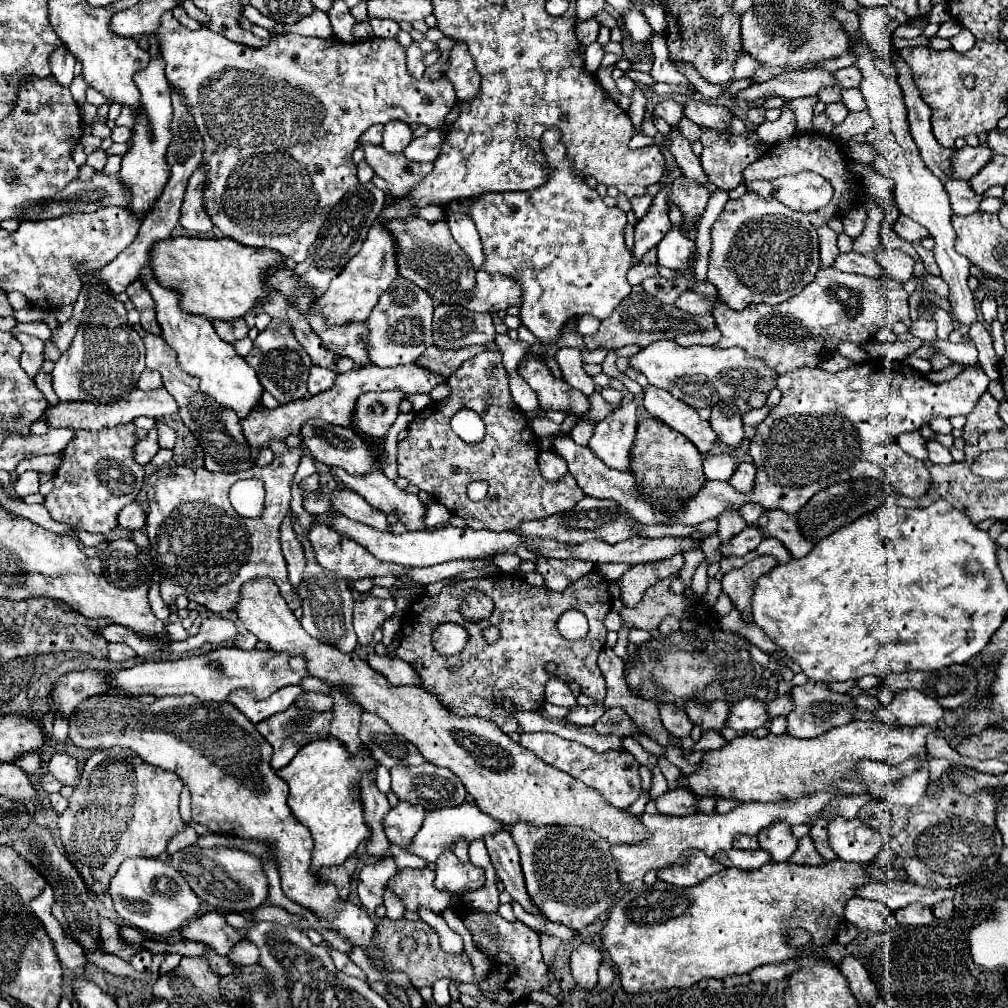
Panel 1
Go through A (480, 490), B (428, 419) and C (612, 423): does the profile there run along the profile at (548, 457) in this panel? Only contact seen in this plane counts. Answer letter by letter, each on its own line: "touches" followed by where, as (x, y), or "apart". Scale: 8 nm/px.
A: apart
B: touches (542, 473)
C: apart

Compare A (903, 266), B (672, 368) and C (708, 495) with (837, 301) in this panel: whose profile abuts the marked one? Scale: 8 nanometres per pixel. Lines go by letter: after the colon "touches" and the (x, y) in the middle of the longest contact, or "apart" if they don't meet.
A: touches (892, 281)
B: touches (750, 356)
C: touches (799, 367)

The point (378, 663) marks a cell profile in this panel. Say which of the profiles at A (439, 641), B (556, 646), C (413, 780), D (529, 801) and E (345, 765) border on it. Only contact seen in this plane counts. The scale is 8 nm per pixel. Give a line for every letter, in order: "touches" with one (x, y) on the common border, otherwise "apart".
A: apart
B: touches (411, 668)
C: apart
D: touches (387, 679)
E: apart

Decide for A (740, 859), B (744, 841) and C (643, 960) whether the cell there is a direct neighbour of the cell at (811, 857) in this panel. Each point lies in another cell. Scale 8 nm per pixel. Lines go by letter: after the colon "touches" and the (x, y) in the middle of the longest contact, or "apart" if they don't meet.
A: apart
B: apart
C: touches (805, 864)

